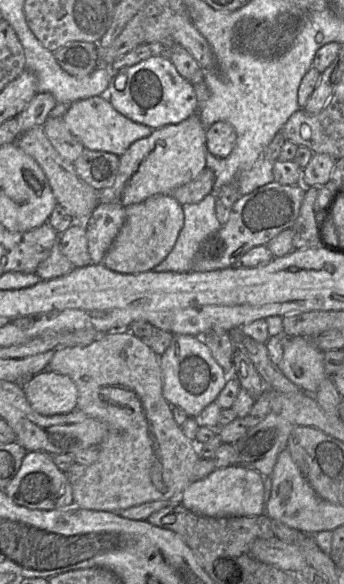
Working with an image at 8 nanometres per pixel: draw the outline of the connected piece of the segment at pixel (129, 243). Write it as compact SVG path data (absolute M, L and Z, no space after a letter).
M156 195L125 207L126 220L107 251L103 263L115 272L138 274L152 271L173 249L184 224L182 205L169 195Z

